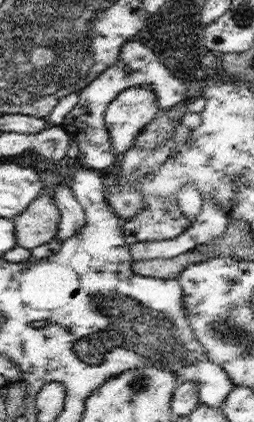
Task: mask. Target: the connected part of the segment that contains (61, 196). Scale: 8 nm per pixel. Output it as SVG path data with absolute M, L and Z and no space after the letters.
M67 185L57 186L53 198L56 200L60 212L57 236L63 243L83 228L86 214L81 203L75 198L72 188Z

